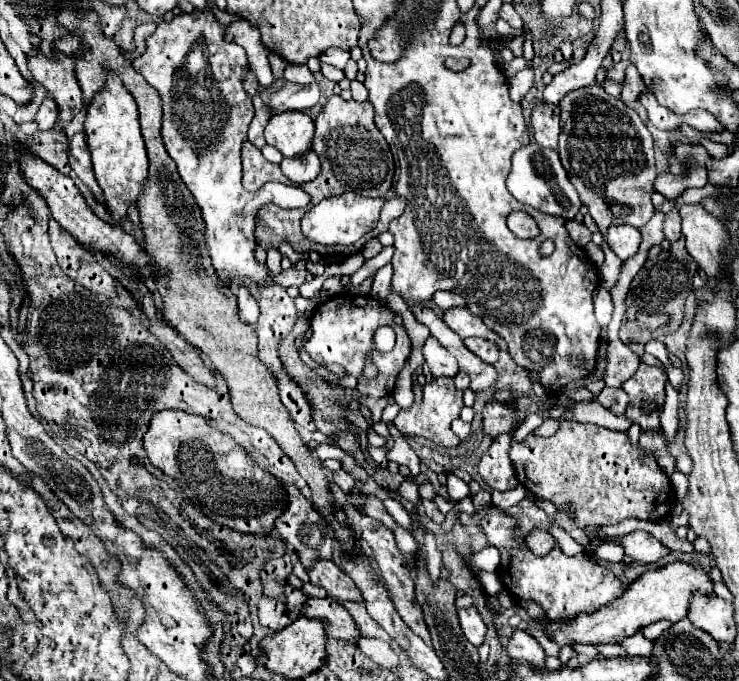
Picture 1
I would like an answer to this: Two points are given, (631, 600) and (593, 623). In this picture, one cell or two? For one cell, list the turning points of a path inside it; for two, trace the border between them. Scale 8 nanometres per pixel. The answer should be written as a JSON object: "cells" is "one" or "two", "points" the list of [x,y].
{"cells":"one","points":[[604,618]]}

